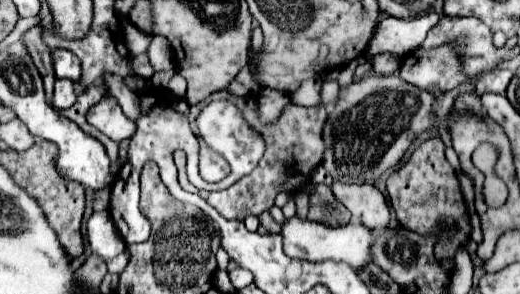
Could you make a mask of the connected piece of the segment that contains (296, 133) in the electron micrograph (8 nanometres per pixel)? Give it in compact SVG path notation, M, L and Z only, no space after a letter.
M223 89L213 93L205 101L210 102L215 99L229 100L240 108L245 120L265 140L265 155L261 157L261 161L253 169L253 173L249 173L249 177L241 177L235 185L231 185L225 191L207 193L207 191L199 191L197 187L193 187L189 183L187 173L185 173L187 157L185 157L183 151L175 151L175 165L179 169L179 183L185 191L199 193L209 205L213 205L227 219L245 219L247 215L259 215L259 213L267 211L275 203L275 197L271 197L271 195L295 193L295 191L305 189L311 183L311 173L321 163L323 149L325 149L325 145L323 145L323 125L327 123L327 111L325 111L323 105L301 107L301 105L289 103L289 105L285 105L285 109L281 111L281 117L277 121L265 123L258 117L257 98L253 95L237 97L237 95L229 93L229 89Z

